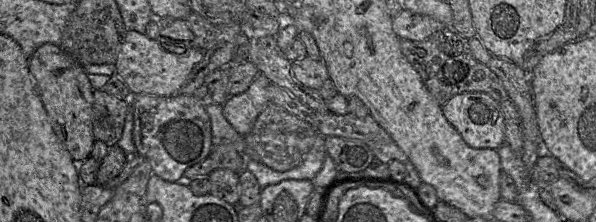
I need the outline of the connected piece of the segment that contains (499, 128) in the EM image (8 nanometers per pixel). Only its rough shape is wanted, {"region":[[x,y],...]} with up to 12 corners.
{"region":[[464,92],[442,106],[448,122],[475,149],[505,143],[500,102]]}

